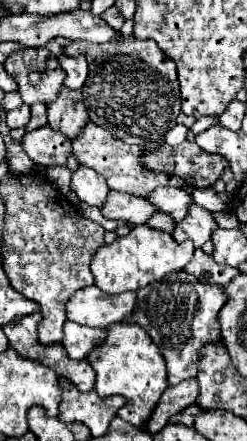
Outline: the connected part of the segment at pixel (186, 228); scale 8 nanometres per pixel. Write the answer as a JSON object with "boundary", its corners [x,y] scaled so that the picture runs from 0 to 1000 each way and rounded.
{"boundary":[[[777,463],[769,476],[761,476],[753,499],[713,508],[713,522],[704,522],[696,535],[704,535],[713,549],[777,544],[785,562],[810,562],[834,544],[850,544],[866,517],[883,517],[866,490],[842,476]]]}

